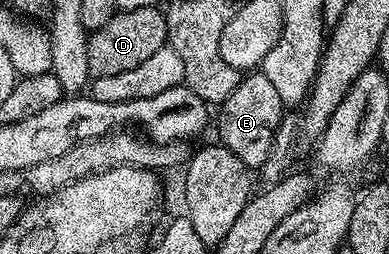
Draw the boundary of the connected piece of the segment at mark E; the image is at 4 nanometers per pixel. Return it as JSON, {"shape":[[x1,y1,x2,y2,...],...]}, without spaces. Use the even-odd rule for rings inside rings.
{"shape":[[249,72,242,77,241,83,227,96,225,102,220,103,221,115,216,115,215,130,221,133,220,145,226,146,243,164,250,168,260,168,269,159,273,150,273,142,287,107,283,100,279,100,279,91,267,80,267,76,260,72]]}

